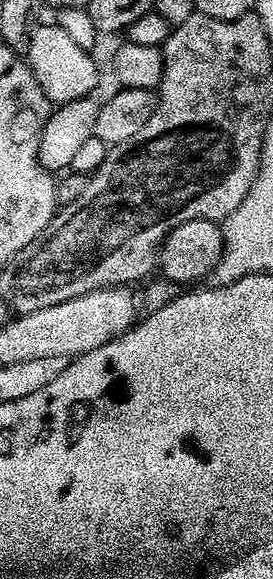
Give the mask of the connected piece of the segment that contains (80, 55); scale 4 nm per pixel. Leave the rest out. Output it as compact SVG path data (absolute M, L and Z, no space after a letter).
M40 26L33 31L32 44L26 53L27 63L36 76L36 81L42 86L48 103L53 106L89 99L96 88L96 64L92 61L93 53L78 46L78 42L74 42L74 38L66 34L66 30L58 26L51 27Z

